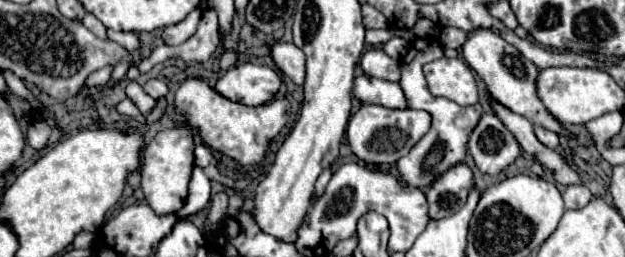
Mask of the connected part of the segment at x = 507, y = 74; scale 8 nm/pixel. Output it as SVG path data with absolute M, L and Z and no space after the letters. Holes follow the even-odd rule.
M477 29L477 31L469 33L469 39L467 39L465 45L461 47L461 51L463 51L465 61L467 61L467 63L471 65L471 69L483 79L483 83L485 83L489 95L491 95L497 103L505 105L509 111L513 111L513 113L517 113L517 115L523 115L523 117L529 119L533 125L539 125L539 127L545 127L545 129L549 129L549 131L553 131L553 133L557 133L557 135L565 135L565 137L569 137L569 139L575 139L575 135L573 135L563 123L559 123L559 121L545 109L545 105L541 103L541 99L539 99L539 95L537 95L537 75L539 75L537 65L531 63L529 59L525 59L513 45L505 43L505 39L501 39L497 33L493 33L493 31L489 31L489 29ZM517 59L523 61L525 71L527 71L527 75L525 75L523 79L519 79L519 77L513 75L513 63L515 63Z

